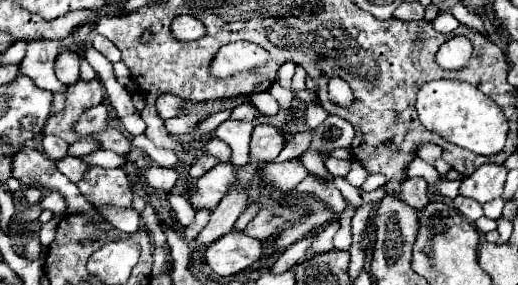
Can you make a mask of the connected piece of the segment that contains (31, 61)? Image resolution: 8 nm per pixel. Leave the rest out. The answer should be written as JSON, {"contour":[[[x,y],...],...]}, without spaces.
{"contour":[[[33,41],[27,45],[25,59],[21,61],[21,73],[29,77],[39,89],[53,93],[65,93],[65,85],[57,83],[53,75],[55,57],[61,51],[61,41]]]}

